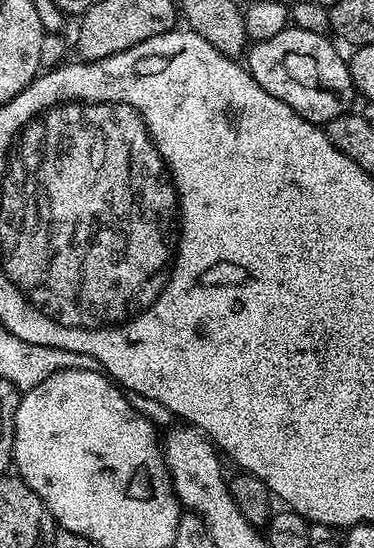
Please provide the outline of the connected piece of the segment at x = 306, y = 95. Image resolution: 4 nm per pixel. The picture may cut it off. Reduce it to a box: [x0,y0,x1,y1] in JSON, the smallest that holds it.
[246,26,354,126]

